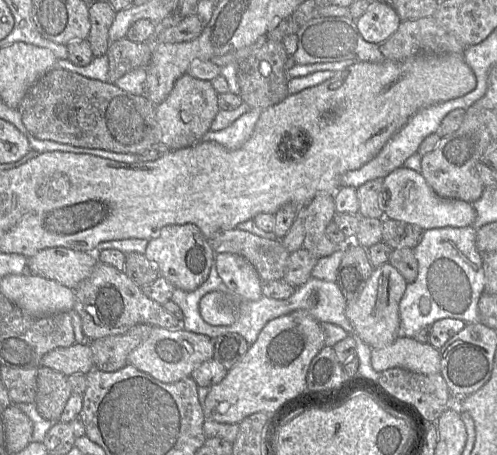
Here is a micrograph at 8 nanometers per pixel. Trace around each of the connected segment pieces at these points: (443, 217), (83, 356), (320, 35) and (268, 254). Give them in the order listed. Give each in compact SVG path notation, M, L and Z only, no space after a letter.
M404 166L395 169L383 179L381 204L384 218L414 224L424 231L434 228L472 226L476 218L476 212L471 203L438 196L421 173Z
M89 342L74 343L70 347L58 347L46 353L41 366L51 368L66 376L81 373L86 375L94 368Z
M316 17L298 30L298 47L290 56L294 64L307 65L314 63L339 62L355 60L357 62L381 63L386 60L380 52L379 45L367 42L359 33L356 20L351 17Z
M237 228L222 231L208 239L216 254L237 254L249 261L261 280L283 278L290 252L281 239L260 237Z

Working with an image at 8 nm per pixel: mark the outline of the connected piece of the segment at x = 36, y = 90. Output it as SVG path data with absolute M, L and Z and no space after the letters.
M51 69L31 86L17 109L28 132L39 140L138 154L161 143L155 108L145 95L131 94L113 83Z

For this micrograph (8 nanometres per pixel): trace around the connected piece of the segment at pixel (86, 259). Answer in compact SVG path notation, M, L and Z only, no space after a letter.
M51 247L27 258L27 271L74 290L91 274L97 262L96 253Z

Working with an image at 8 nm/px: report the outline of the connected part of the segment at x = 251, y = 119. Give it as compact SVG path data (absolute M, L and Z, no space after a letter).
M254 108L241 115L231 125L219 131L209 130L201 141L213 141L229 150L240 148L252 135L263 109Z

